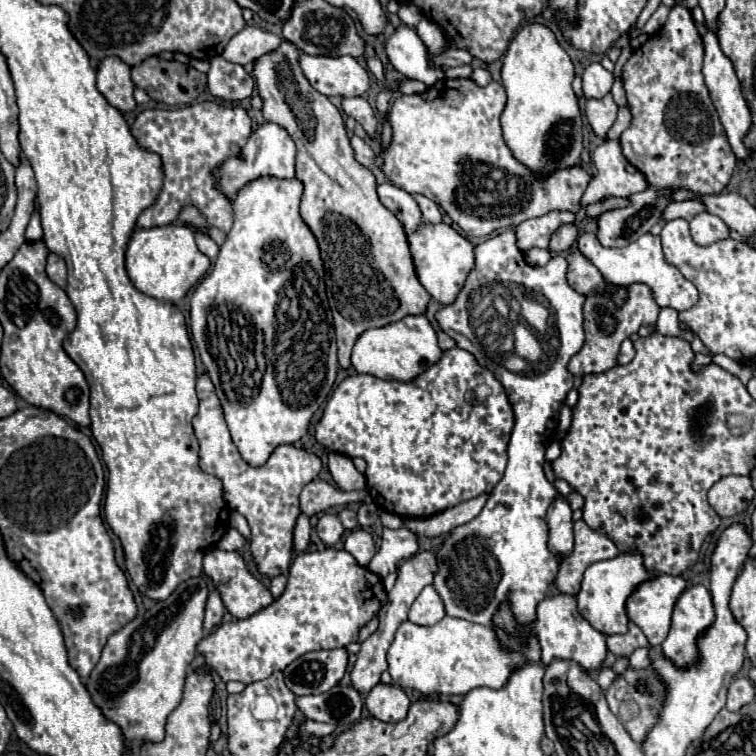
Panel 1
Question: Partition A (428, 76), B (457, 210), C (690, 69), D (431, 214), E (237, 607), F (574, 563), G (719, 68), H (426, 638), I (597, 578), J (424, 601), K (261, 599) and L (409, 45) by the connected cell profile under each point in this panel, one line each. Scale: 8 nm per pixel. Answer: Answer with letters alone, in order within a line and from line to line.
A L
B
C
D
E K
F
G
H
I
J

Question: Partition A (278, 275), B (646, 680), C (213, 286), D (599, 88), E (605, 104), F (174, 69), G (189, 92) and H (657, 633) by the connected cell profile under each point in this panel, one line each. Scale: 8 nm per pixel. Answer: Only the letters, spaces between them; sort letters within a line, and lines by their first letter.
A C
B
D
E
F G
H

